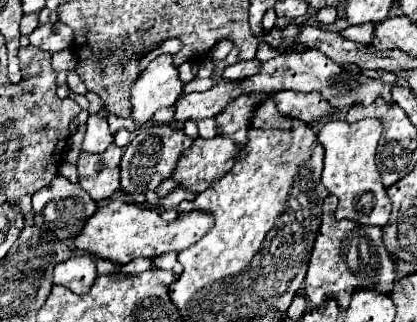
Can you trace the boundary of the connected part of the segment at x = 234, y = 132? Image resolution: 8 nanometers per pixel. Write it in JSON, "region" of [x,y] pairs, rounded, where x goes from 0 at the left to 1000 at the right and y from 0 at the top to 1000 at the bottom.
{"region":[[[597,292],[597,298],[573,298],[564,317],[554,317],[544,342],[535,342],[535,354],[516,360],[525,416],[540,429],[554,429],[564,453],[583,460],[592,447],[602,342],[635,304],[640,304],[635,292]]]}

